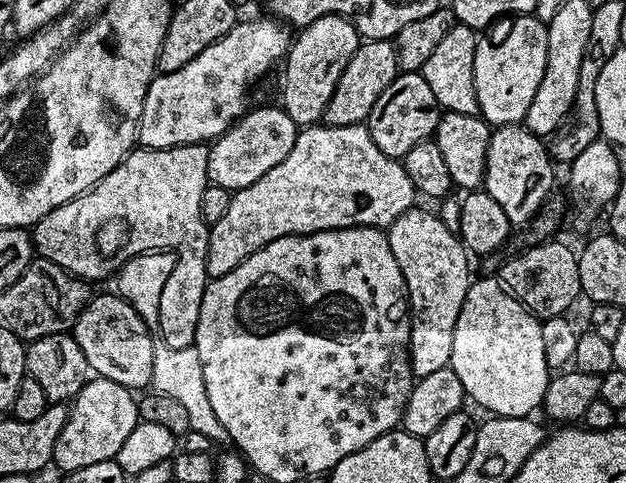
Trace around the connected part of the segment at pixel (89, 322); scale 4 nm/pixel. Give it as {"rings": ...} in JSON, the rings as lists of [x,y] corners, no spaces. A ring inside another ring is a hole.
{"rings":[[[95,293],[78,313],[72,333],[76,344],[80,344],[80,352],[84,352],[84,360],[88,360],[91,371],[97,377],[127,386],[131,392],[145,391],[153,383],[155,335],[117,293]]]}

